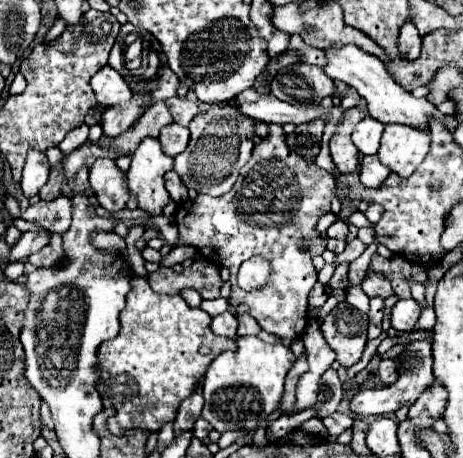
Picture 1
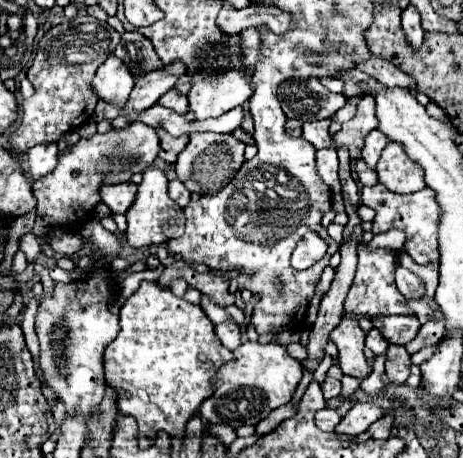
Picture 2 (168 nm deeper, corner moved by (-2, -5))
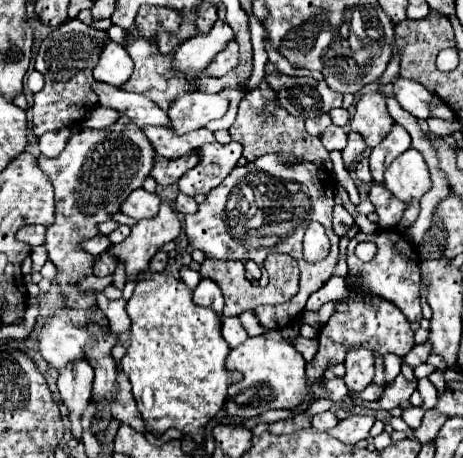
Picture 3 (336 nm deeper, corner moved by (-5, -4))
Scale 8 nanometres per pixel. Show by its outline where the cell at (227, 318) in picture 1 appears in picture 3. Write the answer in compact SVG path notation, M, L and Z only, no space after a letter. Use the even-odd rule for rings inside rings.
M226 317L226 319L222 321L222 337L224 337L226 343L234 349L234 347L238 347L244 339L248 339L248 333L244 331L244 327L242 327L242 323L240 323L238 317Z

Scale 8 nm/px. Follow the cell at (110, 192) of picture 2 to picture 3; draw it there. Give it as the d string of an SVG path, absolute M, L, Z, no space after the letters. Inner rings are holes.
M134 189L134 193L126 197L120 211L134 219L146 219L154 217L158 213L158 207L160 207L160 197L156 193L148 193L146 189Z

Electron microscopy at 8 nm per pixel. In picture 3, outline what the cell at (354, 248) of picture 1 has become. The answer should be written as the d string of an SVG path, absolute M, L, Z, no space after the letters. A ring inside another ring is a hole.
M410 147L402 155L398 155L384 171L384 187L390 189L394 197L410 203L410 209L404 213L402 221L397 226L401 233L405 233L418 219L420 197L432 189L430 171L422 153Z

